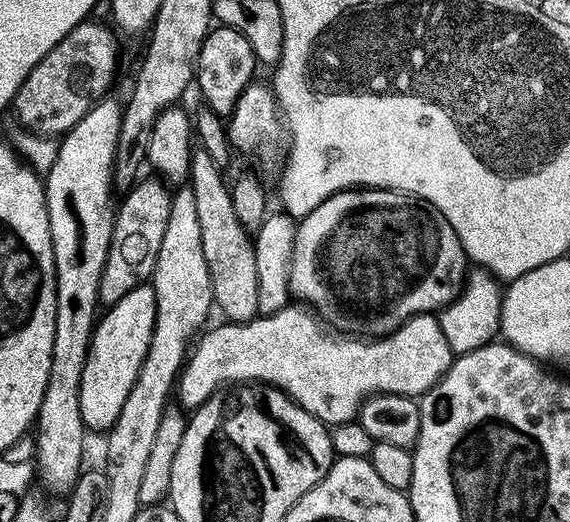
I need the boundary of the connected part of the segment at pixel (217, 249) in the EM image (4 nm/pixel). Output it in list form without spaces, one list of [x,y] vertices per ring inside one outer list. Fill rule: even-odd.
[[[202,148],[196,149],[194,153],[191,155],[191,172],[189,175],[189,185],[191,187],[191,191],[193,192],[193,201],[197,203],[196,209],[197,209],[197,218],[200,221],[201,225],[201,240],[202,240],[202,251],[205,255],[205,262],[206,267],[209,268],[210,272],[210,282],[211,282],[211,295],[212,295],[212,301],[214,302],[214,305],[216,306],[217,310],[221,310],[222,316],[226,321],[229,321],[230,323],[236,323],[236,322],[247,322],[249,320],[252,320],[254,317],[258,315],[258,276],[256,274],[256,254],[255,254],[255,247],[254,243],[252,242],[252,239],[250,238],[250,235],[248,232],[245,231],[244,227],[241,225],[237,218],[237,214],[235,212],[235,208],[233,206],[233,200],[231,199],[231,189],[232,187],[229,185],[229,182],[225,179],[223,179],[224,171],[222,169],[219,169],[217,164],[213,162],[212,157],[209,156],[209,153],[207,151],[203,150]]]

